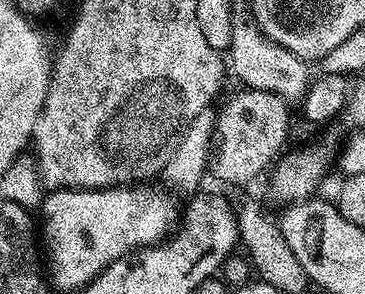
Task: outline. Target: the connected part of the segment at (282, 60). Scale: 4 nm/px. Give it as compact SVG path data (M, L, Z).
M234 20L233 30L230 31L231 47L227 51L227 69L242 82L242 86L259 91L271 91L289 103L297 103L304 98L305 90L311 84L309 77L310 66L302 58L295 56L287 47L267 39L259 31L259 27L251 20Z

